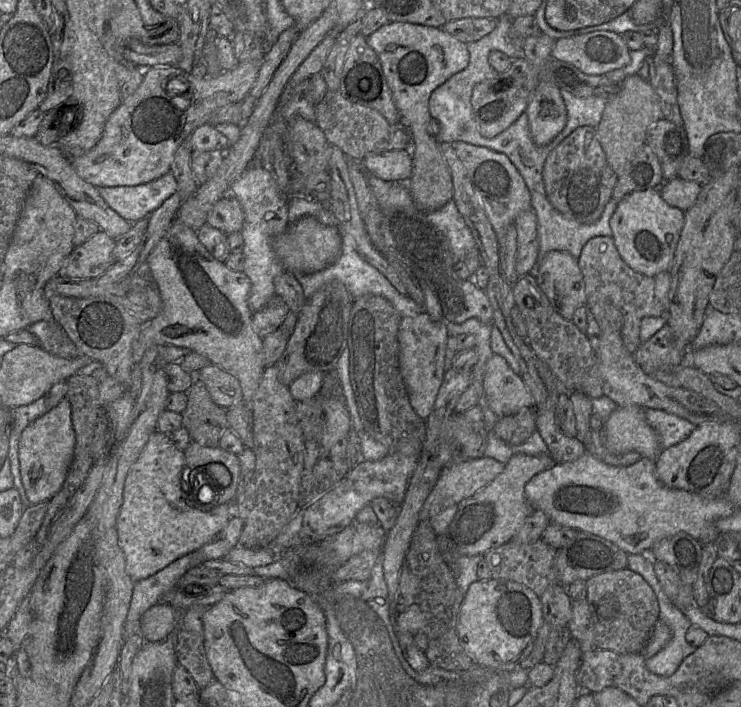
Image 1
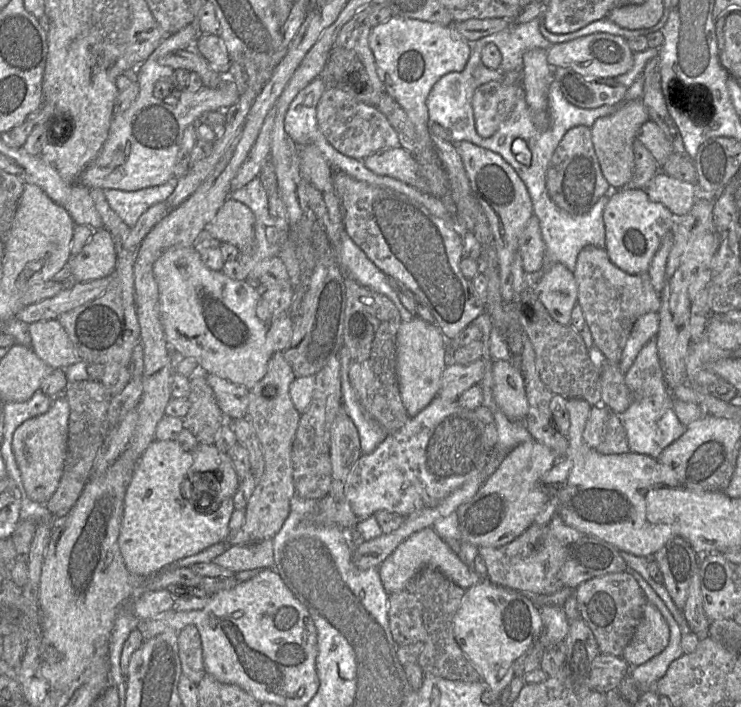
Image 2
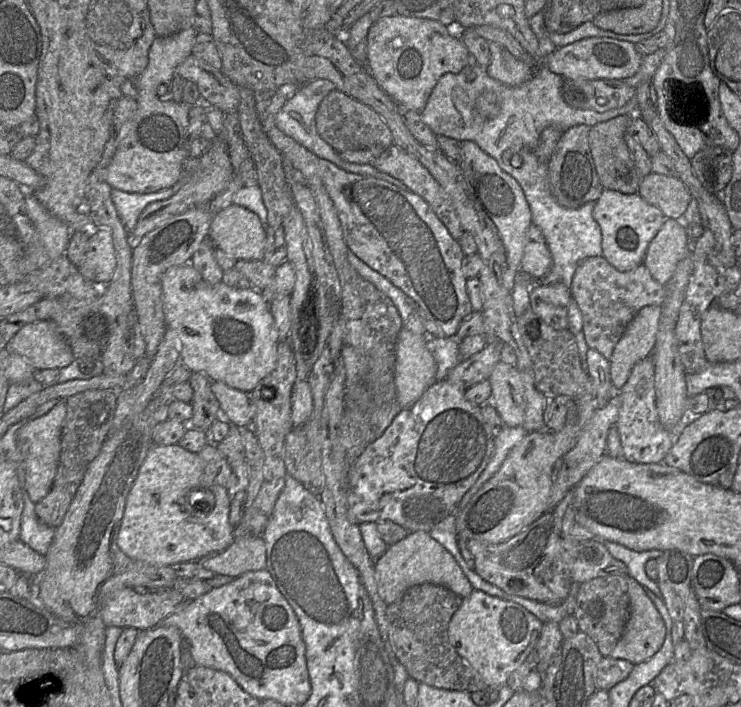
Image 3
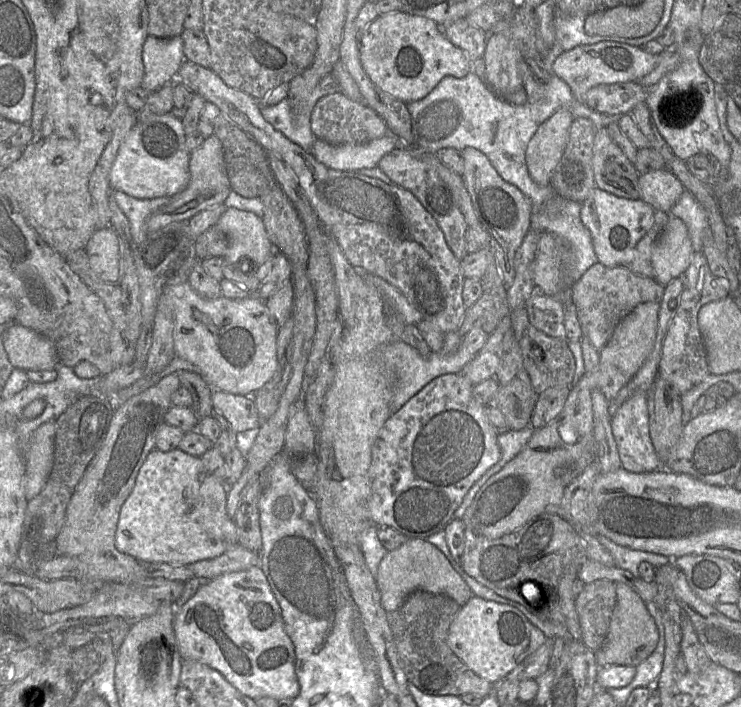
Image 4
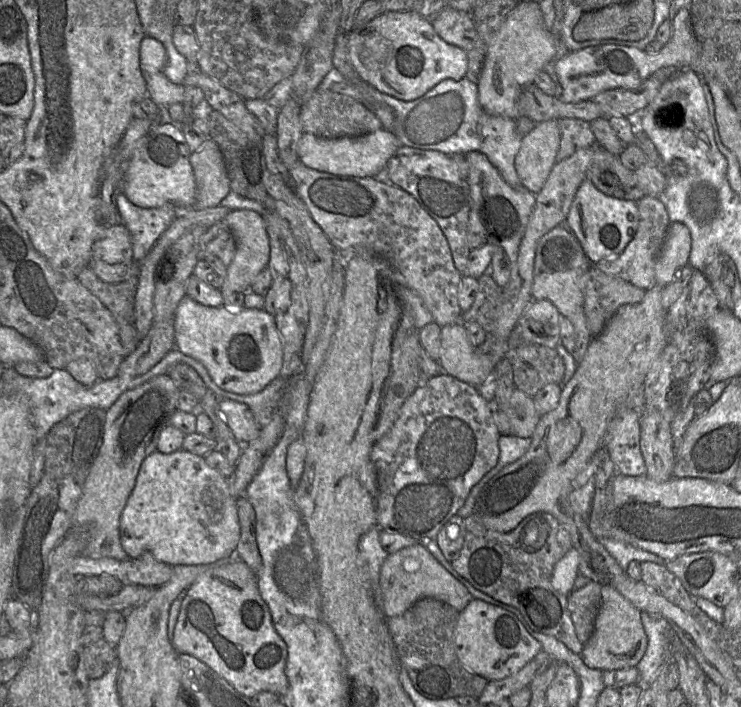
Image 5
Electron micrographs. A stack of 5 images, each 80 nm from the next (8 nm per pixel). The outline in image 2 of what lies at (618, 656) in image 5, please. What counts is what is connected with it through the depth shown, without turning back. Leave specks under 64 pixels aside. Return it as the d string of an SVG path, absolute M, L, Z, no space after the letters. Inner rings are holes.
M647 601L642 618L621 657L630 667L638 666L659 654L668 644L669 627L660 611Z

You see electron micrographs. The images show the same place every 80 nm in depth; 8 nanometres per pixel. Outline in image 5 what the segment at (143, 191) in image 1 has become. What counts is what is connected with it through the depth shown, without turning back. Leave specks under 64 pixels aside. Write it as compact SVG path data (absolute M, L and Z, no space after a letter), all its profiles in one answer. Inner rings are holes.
M123 191L117 195L117 210L122 223L128 228L133 242L133 258L141 263L159 236L176 219L172 205L144 208L131 202Z

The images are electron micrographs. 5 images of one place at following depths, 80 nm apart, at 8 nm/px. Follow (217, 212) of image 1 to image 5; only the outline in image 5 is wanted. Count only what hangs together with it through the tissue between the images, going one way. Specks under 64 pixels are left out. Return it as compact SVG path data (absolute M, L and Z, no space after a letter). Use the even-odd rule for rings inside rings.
M230 210L224 222L235 238L236 251L223 279L221 293L247 292L254 278L267 267L270 255L269 238L264 217L252 210Z

